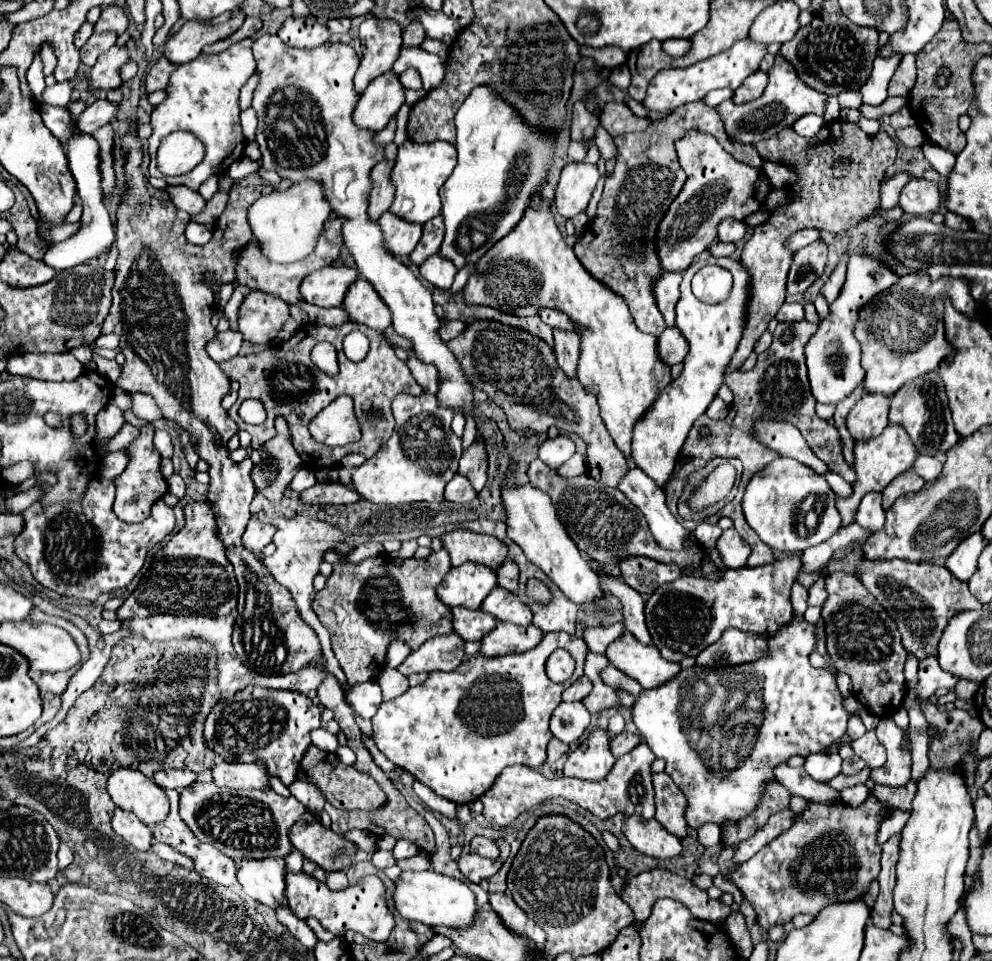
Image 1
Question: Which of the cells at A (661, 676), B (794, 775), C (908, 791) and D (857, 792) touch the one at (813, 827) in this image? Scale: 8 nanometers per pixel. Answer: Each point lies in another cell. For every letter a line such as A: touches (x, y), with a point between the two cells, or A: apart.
A: apart
B: touches (823, 802)
C: touches (880, 802)
D: touches (855, 806)

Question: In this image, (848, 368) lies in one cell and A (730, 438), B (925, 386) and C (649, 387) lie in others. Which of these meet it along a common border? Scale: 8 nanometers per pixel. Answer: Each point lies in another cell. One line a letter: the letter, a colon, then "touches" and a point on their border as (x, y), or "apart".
A: touches (806, 366)
B: apart
C: apart

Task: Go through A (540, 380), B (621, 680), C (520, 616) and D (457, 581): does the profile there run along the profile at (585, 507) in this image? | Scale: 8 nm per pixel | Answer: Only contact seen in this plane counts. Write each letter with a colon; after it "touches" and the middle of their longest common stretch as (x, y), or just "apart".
A: touches (599, 481)
B: apart
C: apart
D: apart

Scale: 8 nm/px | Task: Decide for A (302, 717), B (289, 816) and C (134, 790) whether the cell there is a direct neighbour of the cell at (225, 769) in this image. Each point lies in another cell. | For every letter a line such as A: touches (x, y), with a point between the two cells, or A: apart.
A: touches (238, 762)
B: touches (239, 789)
C: apart

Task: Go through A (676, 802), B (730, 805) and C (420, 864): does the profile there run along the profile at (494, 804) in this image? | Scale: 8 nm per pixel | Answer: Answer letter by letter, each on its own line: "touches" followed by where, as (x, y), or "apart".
A: touches (654, 795)
B: touches (649, 748)
C: apart

